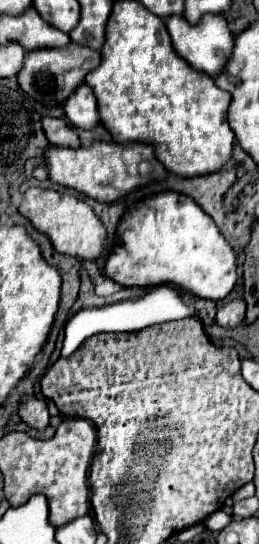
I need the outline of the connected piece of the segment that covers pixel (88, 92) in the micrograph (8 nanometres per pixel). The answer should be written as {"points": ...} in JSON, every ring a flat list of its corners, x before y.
{"points":[[82,83,74,95,64,103,64,111,70,119,70,123,78,129,84,131,92,131,94,127,100,125,100,117,98,117,98,105,96,105,96,97,92,93,92,89]]}

